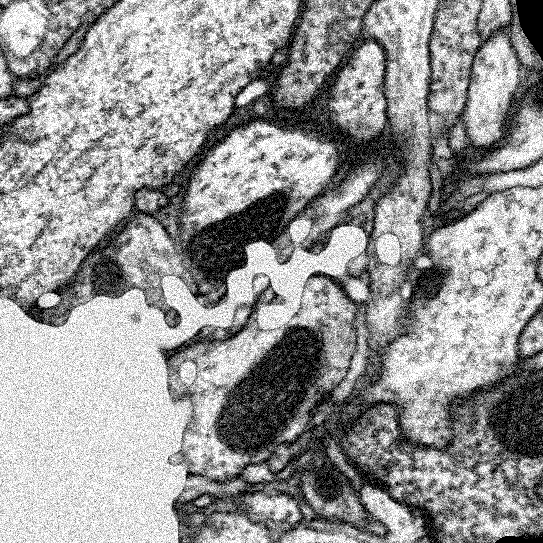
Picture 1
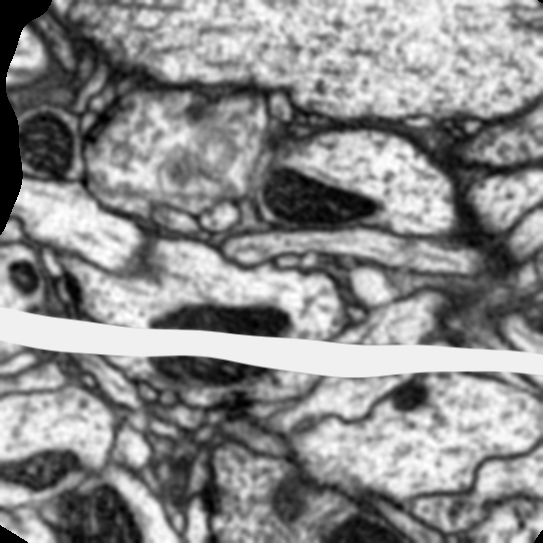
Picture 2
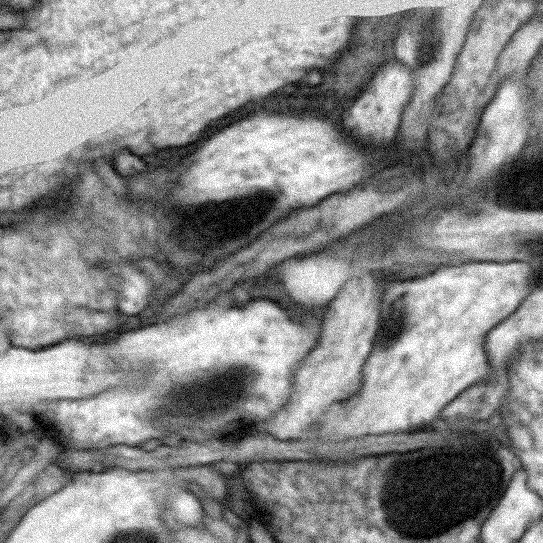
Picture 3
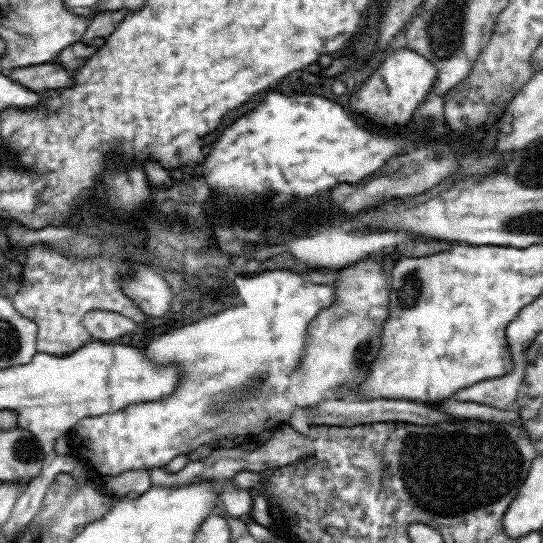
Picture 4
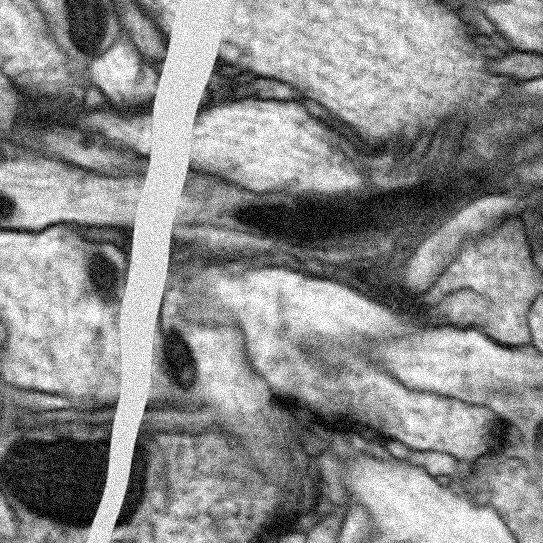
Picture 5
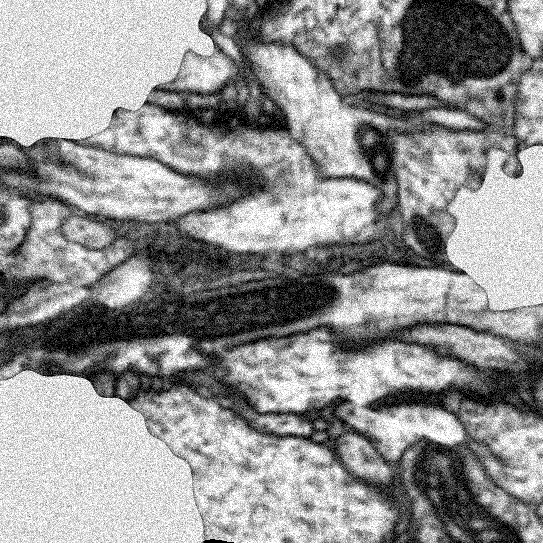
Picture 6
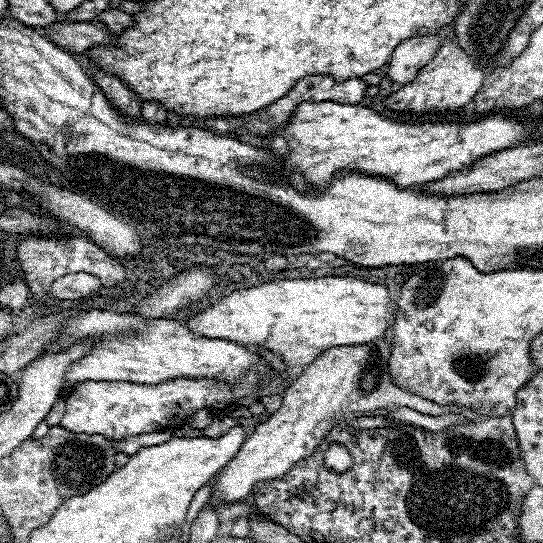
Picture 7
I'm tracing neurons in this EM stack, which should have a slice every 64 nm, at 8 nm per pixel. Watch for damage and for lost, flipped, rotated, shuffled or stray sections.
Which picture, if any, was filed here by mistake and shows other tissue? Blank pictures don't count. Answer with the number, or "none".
none

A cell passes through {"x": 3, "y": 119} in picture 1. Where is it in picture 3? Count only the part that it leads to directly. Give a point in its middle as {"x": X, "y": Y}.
{"x": 25, "y": 1}

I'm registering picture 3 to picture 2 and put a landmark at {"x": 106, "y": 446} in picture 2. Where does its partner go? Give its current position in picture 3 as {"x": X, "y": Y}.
{"x": 149, "y": 511}

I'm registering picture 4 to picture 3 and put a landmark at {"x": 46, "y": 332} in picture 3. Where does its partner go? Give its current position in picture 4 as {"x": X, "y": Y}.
{"x": 70, "y": 336}

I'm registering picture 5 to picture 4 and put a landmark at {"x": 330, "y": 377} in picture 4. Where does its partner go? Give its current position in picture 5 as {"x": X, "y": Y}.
{"x": 213, "y": 379}

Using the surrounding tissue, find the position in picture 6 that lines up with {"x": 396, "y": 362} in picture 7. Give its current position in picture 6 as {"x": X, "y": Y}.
{"x": 400, "y": 166}

